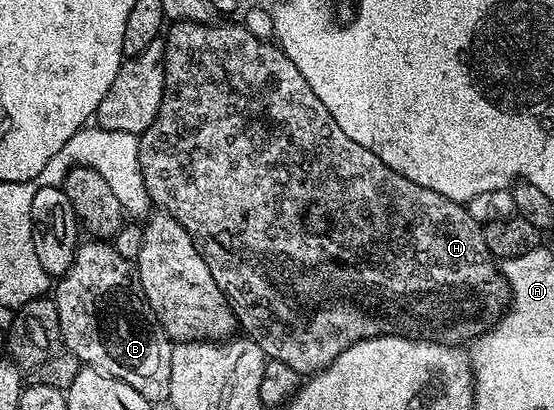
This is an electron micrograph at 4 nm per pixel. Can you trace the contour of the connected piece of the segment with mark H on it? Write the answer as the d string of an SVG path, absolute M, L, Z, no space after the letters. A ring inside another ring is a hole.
M230 19L223 21L226 21L223 25L205 21L176 21L165 30L164 95L160 99L160 111L156 111L156 119L152 119L149 127L139 136L138 146L140 175L144 175L144 187L148 187L151 202L161 212L172 215L172 219L176 219L176 223L188 231L192 243L196 243L196 251L204 263L208 263L208 271L212 271L216 287L220 287L230 310L234 312L235 322L241 332L255 341L266 352L269 360L288 363L288 367L292 367L292 371L299 375L313 375L328 368L336 355L357 341L389 335L458 345L473 342L497 325L500 316L508 309L510 287L484 243L480 221L466 210L469 208L463 202L448 199L428 187L420 187L420 183L412 183L412 179L392 171L392 167L372 155L372 151L360 147L360 143L352 143L352 139L340 131L328 107L316 99L316 93L312 87L308 87L304 75L300 75L300 67L288 59L283 49L269 40L252 35L245 24L233 25ZM310 208L319 209L330 216L330 237L313 237L306 233L302 212Z

